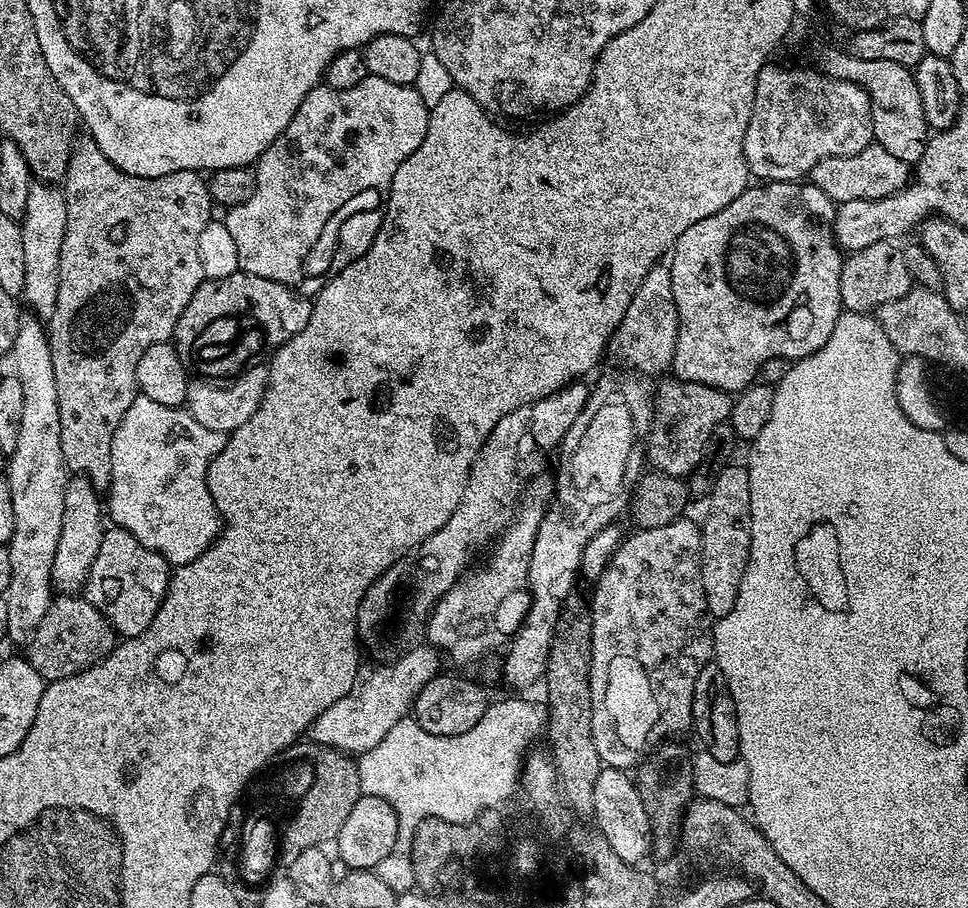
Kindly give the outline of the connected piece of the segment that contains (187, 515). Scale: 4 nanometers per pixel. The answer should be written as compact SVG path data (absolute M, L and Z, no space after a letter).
M138 394L134 402L130 402L130 410L126 410L110 442L106 512L111 523L134 534L142 546L162 554L169 565L194 562L194 558L212 547L222 527L220 511L214 506L214 498L208 489L208 467L212 459L224 449L225 439L225 433L206 430L202 422L194 422L194 418L183 407L162 406L162 402L154 402L154 398Z

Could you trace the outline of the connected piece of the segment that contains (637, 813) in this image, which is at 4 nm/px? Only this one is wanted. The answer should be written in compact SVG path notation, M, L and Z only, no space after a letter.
M601 767L598 780L594 782L594 820L600 823L603 843L610 845L622 862L639 865L640 860L650 856L652 831L646 808L642 806L635 779L625 769Z

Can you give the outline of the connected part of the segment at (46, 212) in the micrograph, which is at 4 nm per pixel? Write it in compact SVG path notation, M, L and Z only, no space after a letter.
M34 182L30 186L30 195L26 198L26 214L24 219L19 221L22 230L22 247L25 252L26 261L26 282L22 300L29 304L31 311L41 321L47 322L54 314L54 302L58 300L58 266L62 262L62 238L66 238L66 198L63 191L52 182Z

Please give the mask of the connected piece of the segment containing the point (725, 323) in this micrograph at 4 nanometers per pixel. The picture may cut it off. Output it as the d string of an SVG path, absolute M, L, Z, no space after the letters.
M764 182L759 186L750 186L745 192L738 194L738 198L730 202L730 206L718 210L718 214L710 214L710 218L702 218L702 222L690 226L690 230L686 230L682 238L678 238L676 247L670 253L674 306L678 310L678 338L670 365L675 379L698 382L729 394L739 394L759 377L756 375L767 360L795 362L826 346L830 334L834 334L834 326L842 311L838 290L842 249L837 244L836 237L832 235L836 210L837 205L834 201L810 182Z

